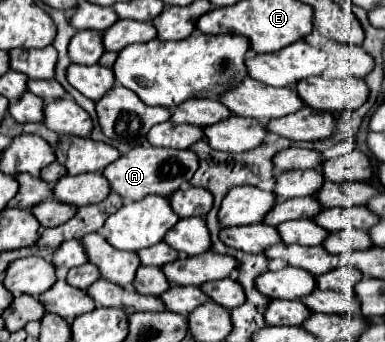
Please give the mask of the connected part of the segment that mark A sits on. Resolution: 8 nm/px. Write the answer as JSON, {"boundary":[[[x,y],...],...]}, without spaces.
{"boundary":[[[135,146],[129,154],[121,156],[109,164],[103,176],[111,182],[111,190],[117,192],[125,202],[137,202],[149,194],[171,196],[183,184],[191,182],[195,170],[199,168],[199,158],[193,150],[171,150],[155,146]]]}

